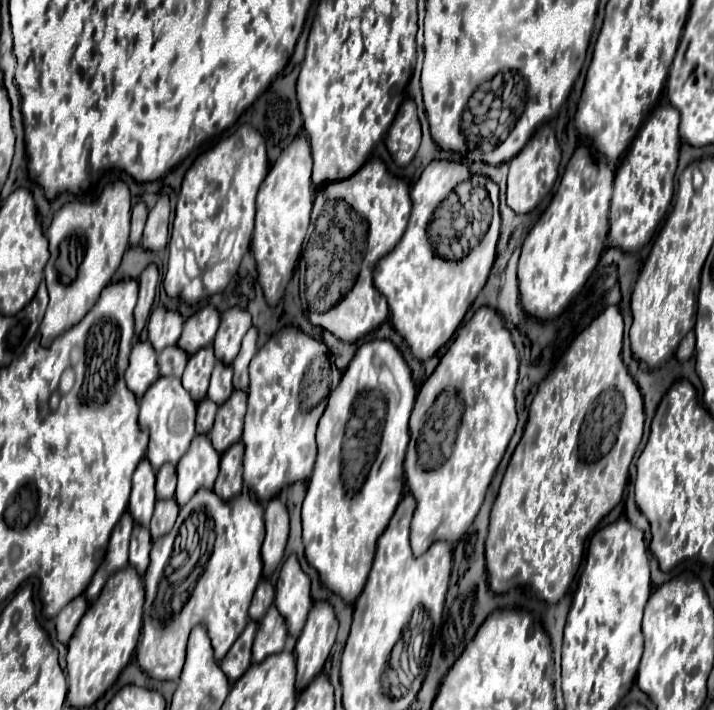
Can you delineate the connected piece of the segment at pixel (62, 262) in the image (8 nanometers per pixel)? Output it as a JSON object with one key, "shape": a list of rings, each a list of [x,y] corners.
{"shape":[[[123,181],[107,185],[93,205],[73,201],[63,205],[53,217],[47,231],[51,257],[45,267],[49,307],[39,327],[43,347],[49,347],[55,337],[79,323],[97,303],[101,291],[111,283],[111,277],[119,269],[121,257],[129,245],[129,221],[131,195]]]}

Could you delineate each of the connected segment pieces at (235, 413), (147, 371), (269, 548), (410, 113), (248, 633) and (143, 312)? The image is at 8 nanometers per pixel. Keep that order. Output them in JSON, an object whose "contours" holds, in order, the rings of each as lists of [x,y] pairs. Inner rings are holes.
{"contours":[[[[235,391],[227,403],[223,403],[217,411],[215,425],[209,433],[209,439],[217,453],[227,451],[233,443],[241,439],[243,433],[243,417],[247,409],[247,393]]],[[[137,343],[131,351],[131,361],[125,373],[125,381],[129,391],[141,399],[147,391],[147,387],[151,387],[151,383],[155,383],[155,379],[159,379],[159,367],[157,367],[157,353],[151,347],[151,343]]],[[[277,497],[267,503],[265,509],[265,527],[267,535],[263,541],[263,575],[271,577],[277,565],[283,561],[287,539],[289,539],[289,515],[285,503],[281,503]]],[[[407,99],[399,107],[397,117],[389,127],[385,145],[393,155],[393,161],[397,163],[397,167],[405,167],[415,157],[419,143],[421,143],[421,125],[417,119],[417,107],[413,99]]],[[[251,621],[247,625],[247,629],[243,631],[243,635],[233,643],[231,651],[227,653],[227,657],[219,663],[219,667],[223,669],[223,673],[227,675],[229,683],[233,685],[235,679],[239,679],[239,675],[243,675],[243,671],[247,671],[247,667],[251,665],[251,645],[253,645],[253,637],[257,631],[257,623]]],[[[149,265],[139,281],[139,301],[135,307],[135,341],[139,339],[143,327],[149,321],[149,313],[155,301],[155,293],[157,293],[157,285],[159,285],[159,271],[155,265]]]]}

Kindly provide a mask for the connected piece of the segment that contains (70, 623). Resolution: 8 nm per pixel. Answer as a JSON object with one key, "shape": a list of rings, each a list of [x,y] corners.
{"shape":[[[81,595],[77,599],[73,599],[59,615],[57,615],[57,639],[67,645],[75,627],[79,625],[79,619],[83,617],[83,613],[87,611],[87,599]]]}

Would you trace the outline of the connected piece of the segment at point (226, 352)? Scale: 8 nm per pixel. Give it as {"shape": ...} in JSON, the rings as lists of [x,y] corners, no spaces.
{"shape":[[[233,307],[221,315],[221,325],[213,341],[215,357],[221,363],[233,363],[239,353],[241,339],[251,327],[251,315],[239,307]]]}

